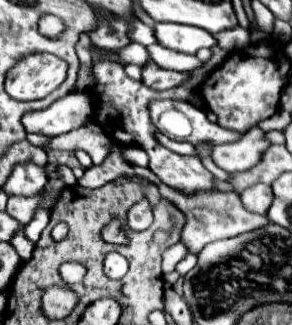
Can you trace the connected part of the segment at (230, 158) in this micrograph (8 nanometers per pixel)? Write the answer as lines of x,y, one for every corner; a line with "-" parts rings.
254,126
234,144
216,146
212,150
212,160
218,168
222,168
226,172
232,172
232,174
234,172
246,172
262,160
264,152
268,148
270,148
270,142
266,140
264,130

